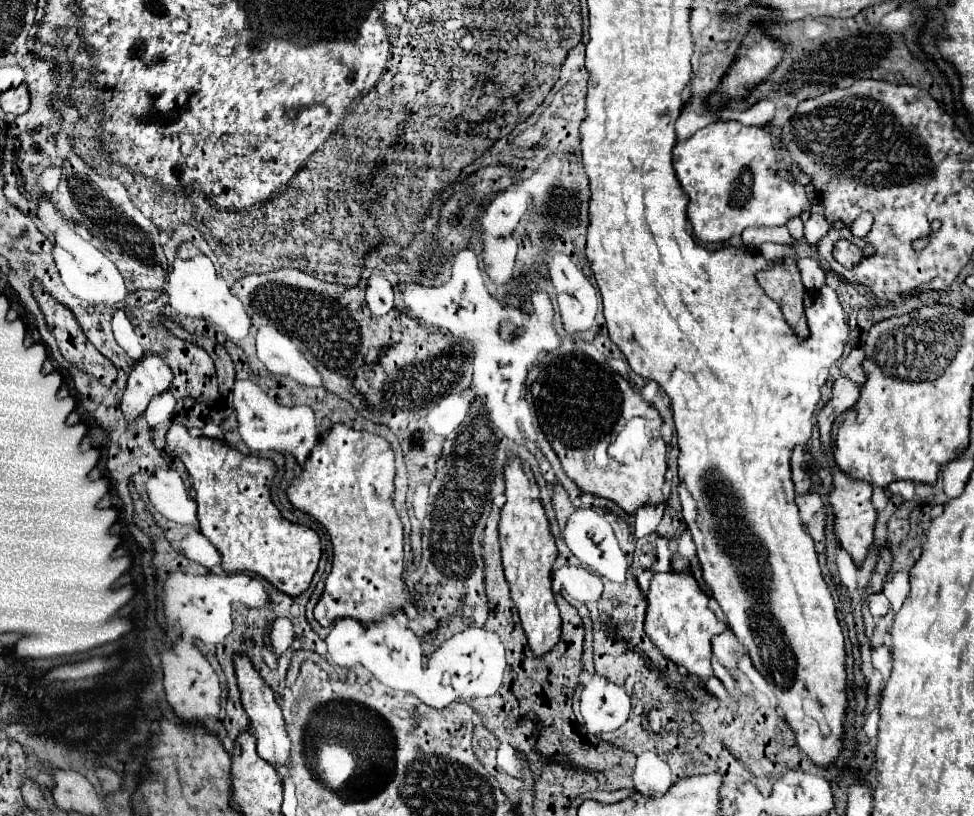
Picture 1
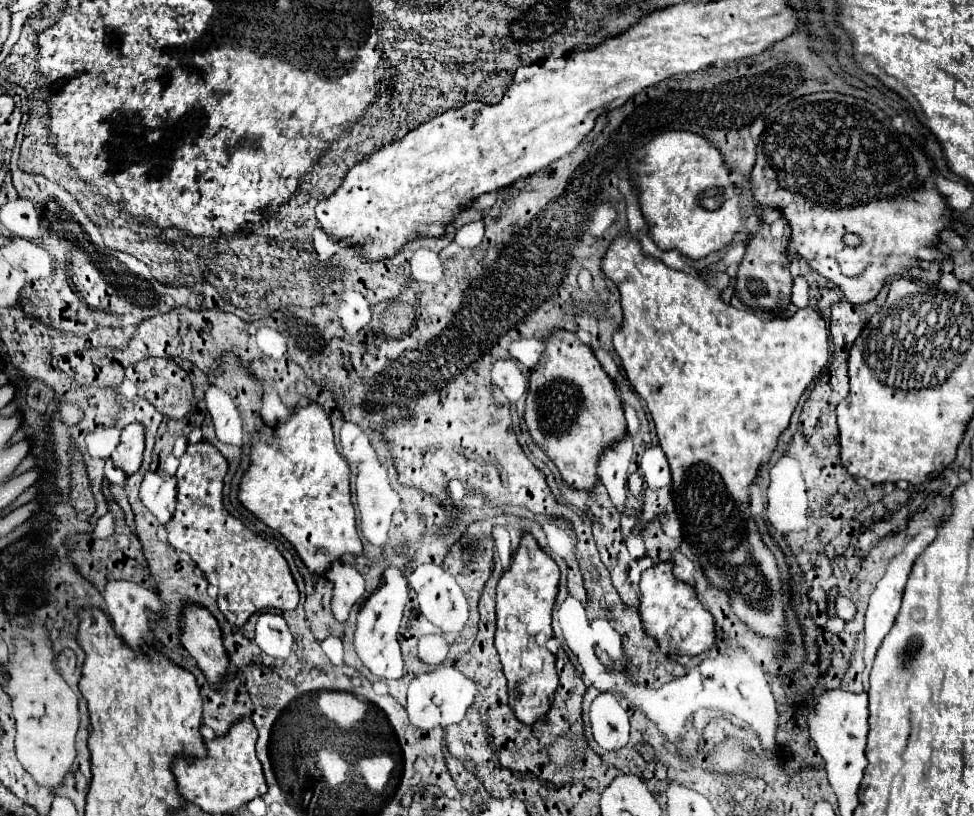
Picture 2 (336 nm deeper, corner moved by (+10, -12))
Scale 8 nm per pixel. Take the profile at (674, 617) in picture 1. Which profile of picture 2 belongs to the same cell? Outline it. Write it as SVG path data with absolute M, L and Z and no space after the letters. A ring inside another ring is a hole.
M661 562L641 574L641 598L639 598L639 616L643 620L643 630L653 640L671 638L671 652L677 656L697 656L711 648L715 642L713 616L701 606L693 588L685 582L679 582L673 576L673 564Z

